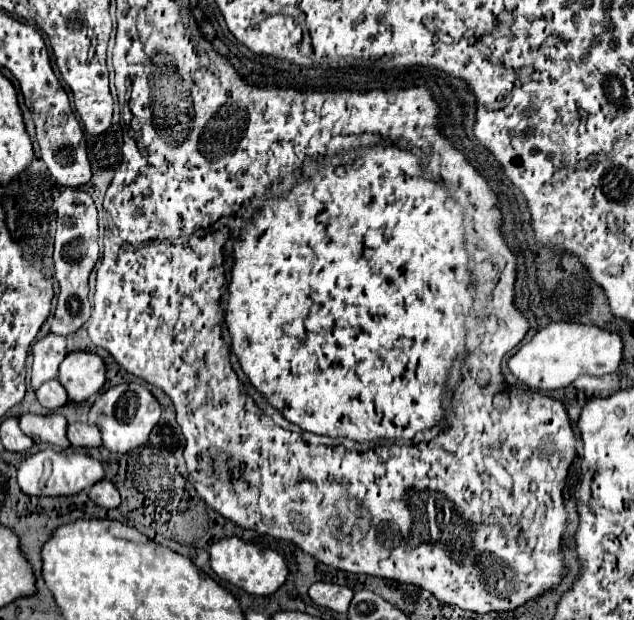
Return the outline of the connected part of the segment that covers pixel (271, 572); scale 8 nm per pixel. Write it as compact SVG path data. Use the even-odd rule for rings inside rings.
M237 536L217 540L211 546L209 554L211 554L211 560L209 560L211 568L213 568L213 572L221 580L225 580L225 582L229 582L229 584L249 592L249 594L255 594L255 596L269 596L269 594L273 594L285 582L287 572L289 572L281 554L277 554L271 548L263 548L259 544L243 542Z

